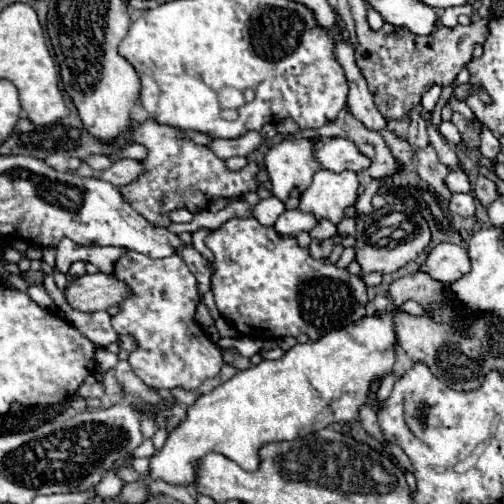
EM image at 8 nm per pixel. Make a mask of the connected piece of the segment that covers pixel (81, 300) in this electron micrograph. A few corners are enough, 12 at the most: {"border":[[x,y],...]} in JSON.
{"border":[[85,274],[65,290],[81,312],[121,304],[131,288],[113,274]]}

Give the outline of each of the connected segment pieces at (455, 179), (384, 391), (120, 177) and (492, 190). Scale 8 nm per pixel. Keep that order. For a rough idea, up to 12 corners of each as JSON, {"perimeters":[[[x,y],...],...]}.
{"perimeters":[[[461,168],[451,170],[445,184],[451,192],[469,192],[469,178]],[[393,372],[381,380],[377,400],[383,400],[391,394],[395,380]],[[117,160],[99,178],[113,186],[133,182],[143,166]],[[479,176],[475,196],[483,206],[499,196],[495,182]]]}

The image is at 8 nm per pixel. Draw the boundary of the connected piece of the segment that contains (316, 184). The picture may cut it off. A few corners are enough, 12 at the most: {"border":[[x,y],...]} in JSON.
{"border":[[319,170],[299,210],[331,222],[357,200],[355,172]]}

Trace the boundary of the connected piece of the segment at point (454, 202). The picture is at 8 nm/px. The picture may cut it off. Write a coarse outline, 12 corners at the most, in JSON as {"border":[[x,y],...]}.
{"border":[[453,194],[449,208],[459,216],[475,214],[471,194]]}

